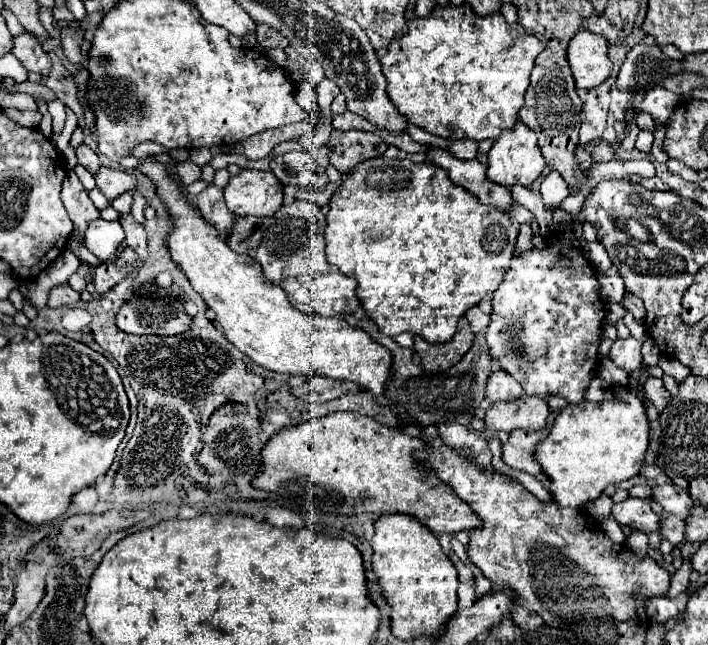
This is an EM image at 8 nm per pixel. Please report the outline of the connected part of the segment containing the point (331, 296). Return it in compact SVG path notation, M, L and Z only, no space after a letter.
M331 270L327 274L315 276L295 276L281 282L281 288L287 292L293 306L297 306L305 314L319 314L319 316L347 316L361 308L361 300L355 294L357 280L351 276L341 274L339 270Z

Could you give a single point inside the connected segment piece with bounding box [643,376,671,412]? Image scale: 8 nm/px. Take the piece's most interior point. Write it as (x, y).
(654, 387)

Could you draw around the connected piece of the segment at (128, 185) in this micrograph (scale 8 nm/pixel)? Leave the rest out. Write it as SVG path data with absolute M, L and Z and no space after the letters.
M105 166L99 168L99 172L95 174L95 180L97 180L97 188L109 200L113 200L115 196L119 196L123 192L133 190L133 186L137 184L137 180L131 174L121 172L121 170L113 170L113 168L105 168Z

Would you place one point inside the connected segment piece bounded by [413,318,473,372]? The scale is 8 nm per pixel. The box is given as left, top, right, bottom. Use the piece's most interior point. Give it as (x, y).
(436, 357)

